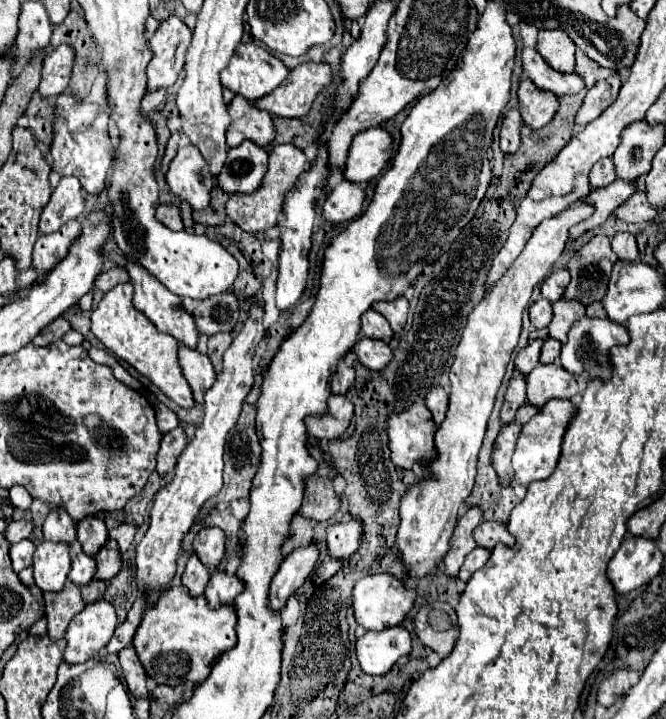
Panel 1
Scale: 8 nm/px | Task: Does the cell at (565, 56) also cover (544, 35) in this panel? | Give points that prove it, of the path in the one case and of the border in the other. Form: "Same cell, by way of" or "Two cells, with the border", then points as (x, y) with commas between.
Same cell, by way of (557, 47)

